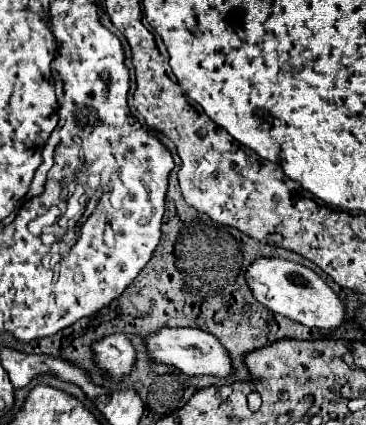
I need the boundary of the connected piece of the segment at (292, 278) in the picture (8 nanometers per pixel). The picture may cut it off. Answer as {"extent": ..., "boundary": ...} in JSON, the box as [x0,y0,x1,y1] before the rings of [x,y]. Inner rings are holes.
{"extent":[245,259,345,329],"boundary":[[[257,259],[245,273],[247,283],[259,303],[273,313],[285,315],[305,327],[337,329],[345,321],[345,305],[333,289],[311,269],[285,259]]]}

